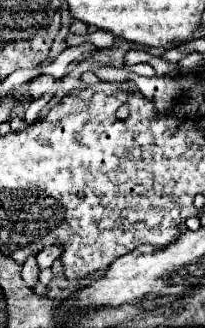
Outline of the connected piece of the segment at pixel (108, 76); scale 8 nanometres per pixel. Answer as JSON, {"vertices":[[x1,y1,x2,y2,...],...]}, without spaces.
{"vertices":[[100,66,96,70,96,76,104,82,122,82,128,80,128,70,126,68,114,68,114,66]]}

